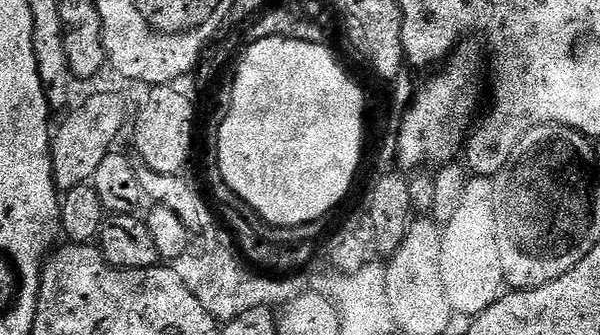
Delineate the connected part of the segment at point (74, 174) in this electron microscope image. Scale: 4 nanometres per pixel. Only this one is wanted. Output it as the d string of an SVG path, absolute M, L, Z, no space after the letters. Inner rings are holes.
M96 93L65 119L64 126L55 130L52 139L52 180L57 190L72 191L91 182L98 171L98 163L113 152L115 145L112 144L119 139L127 117L128 109L118 94Z

